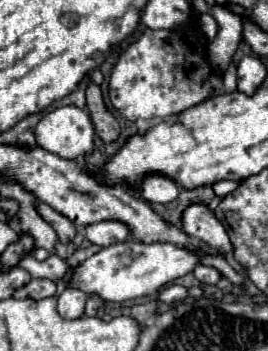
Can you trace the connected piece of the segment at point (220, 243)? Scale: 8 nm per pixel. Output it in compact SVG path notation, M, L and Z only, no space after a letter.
M192 204L184 210L184 216L182 216L182 222L184 222L184 232L190 234L192 238L208 244L210 248L218 250L224 254L224 258L238 270L242 272L242 266L234 260L232 256L232 246L230 246L230 240L228 240L228 234L226 230L222 228L222 224L216 220L216 216L202 204Z

